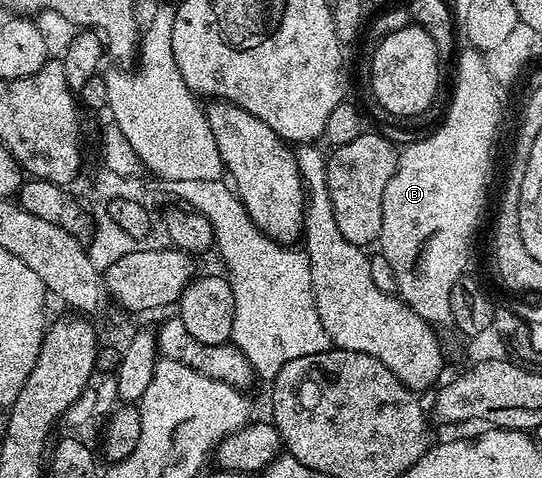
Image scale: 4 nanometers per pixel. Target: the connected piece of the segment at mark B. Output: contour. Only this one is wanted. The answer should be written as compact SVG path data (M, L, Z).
M474 48L460 53L459 67L455 70L455 91L451 94L451 107L443 123L432 134L411 142L398 151L399 163L395 165L385 196L381 200L381 232L378 249L393 267L399 285L397 294L407 307L433 327L450 327L451 293L453 284L464 277L467 257L471 254L471 237L479 226L479 213L487 198L487 173L491 170L491 149L495 146L495 132L499 126L499 94L486 57Z

